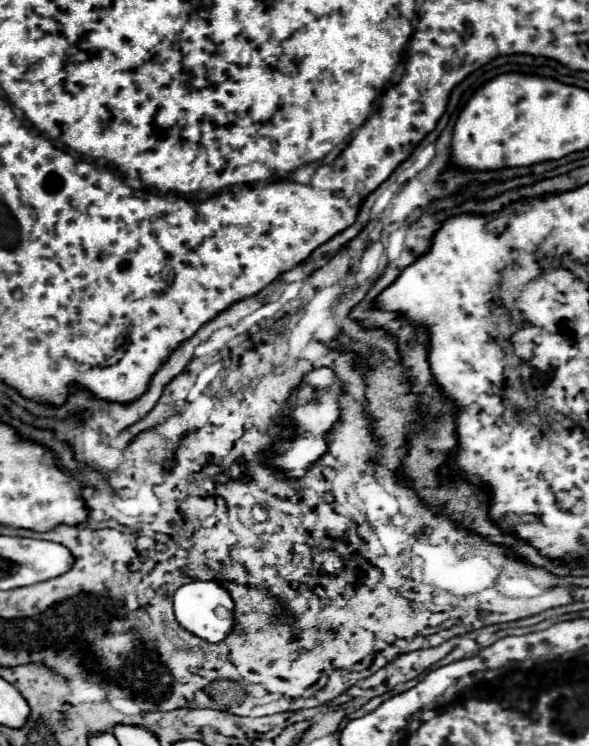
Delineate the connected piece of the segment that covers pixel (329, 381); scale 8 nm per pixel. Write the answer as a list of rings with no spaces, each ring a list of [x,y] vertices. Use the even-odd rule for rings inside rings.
[[[314,369],[312,373],[306,375],[304,383],[316,385],[316,387],[328,387],[328,385],[334,385],[336,379],[334,379],[334,373],[330,369]]]

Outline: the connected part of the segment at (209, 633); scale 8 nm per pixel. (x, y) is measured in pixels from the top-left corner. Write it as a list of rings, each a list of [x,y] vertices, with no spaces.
[[[194,581],[194,583],[182,585],[174,593],[174,615],[176,615],[178,623],[184,629],[188,629],[190,633],[194,633],[210,643],[224,641],[226,635],[232,631],[232,627],[234,627],[232,611],[234,611],[234,603],[232,603],[230,595],[216,581]]]

